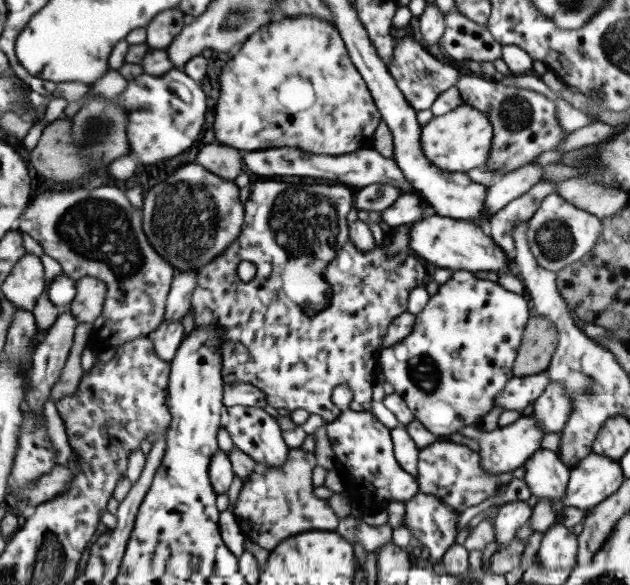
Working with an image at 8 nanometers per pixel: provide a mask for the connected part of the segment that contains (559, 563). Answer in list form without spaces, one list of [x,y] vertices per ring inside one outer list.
[[[551,526],[544,534],[536,559],[549,569],[576,569],[580,563],[578,534],[573,534],[568,526]]]

